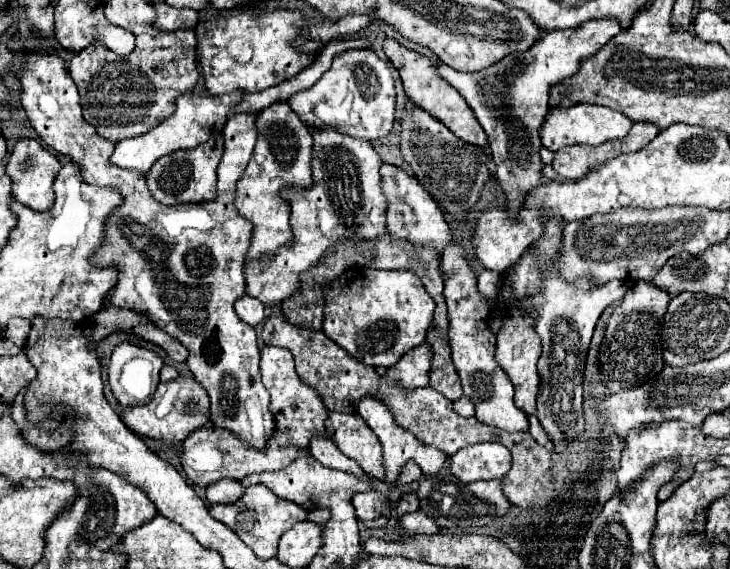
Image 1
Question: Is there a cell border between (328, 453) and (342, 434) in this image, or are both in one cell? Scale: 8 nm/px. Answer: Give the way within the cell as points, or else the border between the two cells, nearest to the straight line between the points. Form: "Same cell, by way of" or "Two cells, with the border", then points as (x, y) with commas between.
Two cells, with the border (327, 436), (331, 438), (331, 441), (335, 443), (343, 455), (357, 462), (366, 474)

